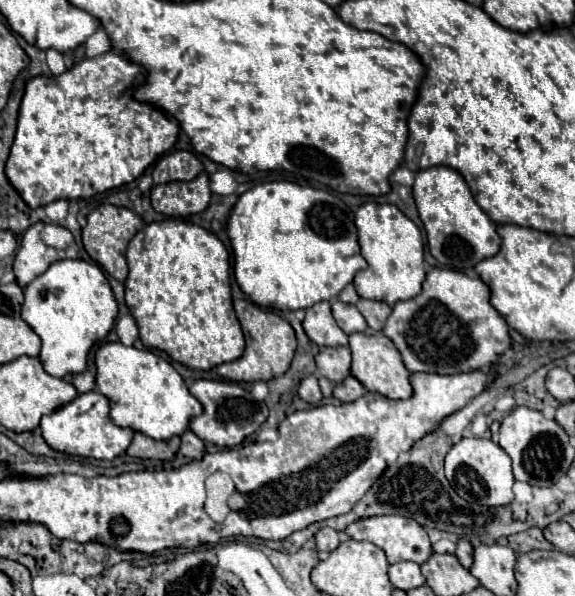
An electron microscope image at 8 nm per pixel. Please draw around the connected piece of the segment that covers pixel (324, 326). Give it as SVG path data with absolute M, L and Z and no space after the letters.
M326 300L306 308L306 318L302 320L302 328L308 334L308 338L318 346L346 346L348 344L348 336L338 328L338 324L330 312L330 302L326 302Z

